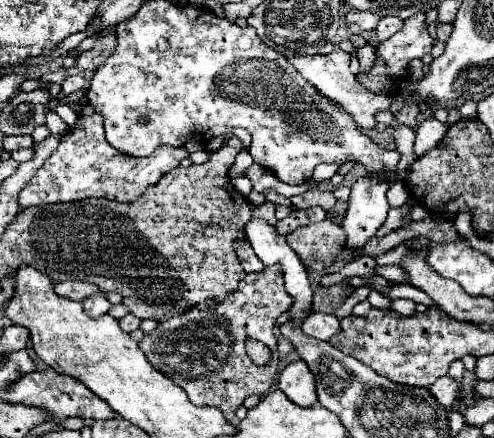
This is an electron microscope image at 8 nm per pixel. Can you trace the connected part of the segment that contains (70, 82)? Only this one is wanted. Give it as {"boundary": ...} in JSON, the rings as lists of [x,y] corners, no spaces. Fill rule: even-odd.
{"boundary":[[[75,74],[75,76],[67,76],[65,80],[63,80],[63,92],[65,94],[71,94],[71,92],[77,92],[77,90],[81,90],[85,86],[85,80],[83,80],[83,76],[79,76],[79,74]]]}

